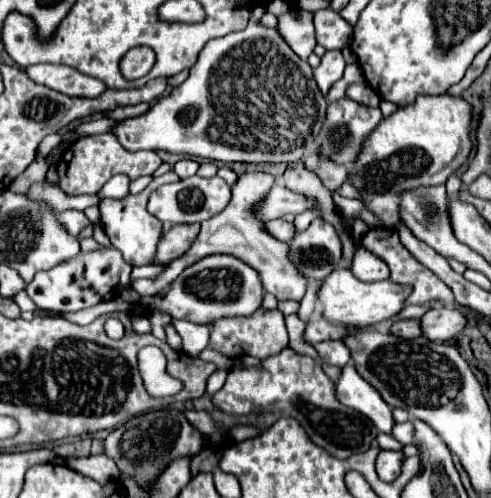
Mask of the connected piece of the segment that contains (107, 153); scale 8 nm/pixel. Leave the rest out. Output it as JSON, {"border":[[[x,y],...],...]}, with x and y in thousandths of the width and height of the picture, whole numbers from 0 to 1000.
{"border":[[[202,269],[189,277],[165,277],[157,289],[145,289],[128,307],[116,329],[120,378],[136,390],[198,390],[206,373],[234,349],[259,349],[267,361],[312,349],[328,333],[328,317],[316,303],[285,301],[259,305],[234,281],[230,269]]]}

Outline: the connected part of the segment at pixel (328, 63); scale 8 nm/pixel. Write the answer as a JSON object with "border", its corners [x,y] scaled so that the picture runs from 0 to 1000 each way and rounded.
{"border":[[[674,100],[674,104],[662,104],[662,112],[654,116],[654,129],[650,137],[637,141],[642,149],[642,165],[650,173],[650,181],[658,185],[658,193],[666,193],[670,177],[699,157],[699,141],[703,141],[703,120],[699,120],[699,108],[690,100]]]}

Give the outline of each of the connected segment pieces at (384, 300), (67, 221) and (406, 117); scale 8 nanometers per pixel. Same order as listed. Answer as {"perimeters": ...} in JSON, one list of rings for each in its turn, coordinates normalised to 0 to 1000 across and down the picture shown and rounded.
{"perimeters":[[[[682,538],[682,546],[674,546],[674,554],[658,562],[658,574],[650,582],[650,606],[658,610],[658,635],[670,647],[723,655],[723,659],[747,659],[780,643],[800,643],[821,622],[833,590],[837,590],[837,574],[829,570],[809,570],[800,562],[739,566],[739,562],[727,562],[715,550],[715,542]]],[[[136,422],[136,426],[120,426],[116,434],[116,446],[145,470],[145,474],[157,474],[173,454],[181,454],[185,446],[177,442],[177,434],[169,426],[157,426],[157,422]]],[[[919,189],[853,193],[841,209],[813,217],[792,237],[780,237],[772,261],[764,261],[727,329],[711,345],[711,361],[743,398],[747,418],[784,446],[784,454],[813,450],[809,410],[821,378],[886,373],[902,369],[959,309],[963,285],[955,273],[963,241],[963,213]]]]}

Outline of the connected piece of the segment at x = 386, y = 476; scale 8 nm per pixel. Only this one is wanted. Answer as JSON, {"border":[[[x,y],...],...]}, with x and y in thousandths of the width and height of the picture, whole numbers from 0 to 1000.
{"border":[[[780,904],[768,920],[768,952],[780,968],[800,968],[809,964],[809,956],[817,952],[817,936],[825,928],[825,912],[821,908],[792,908]]]}

